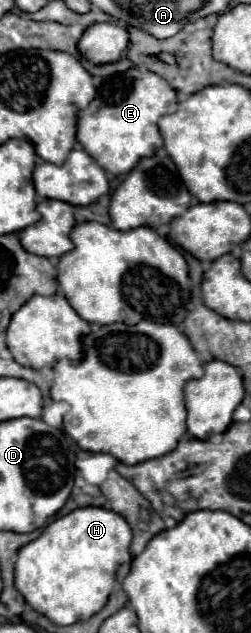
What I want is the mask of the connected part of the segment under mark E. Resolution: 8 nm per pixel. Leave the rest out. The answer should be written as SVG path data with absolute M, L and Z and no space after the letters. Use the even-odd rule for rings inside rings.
M131 68L101 80L93 102L77 114L77 142L105 172L127 174L141 158L153 156L163 146L157 120L175 110L177 94L161 76Z

